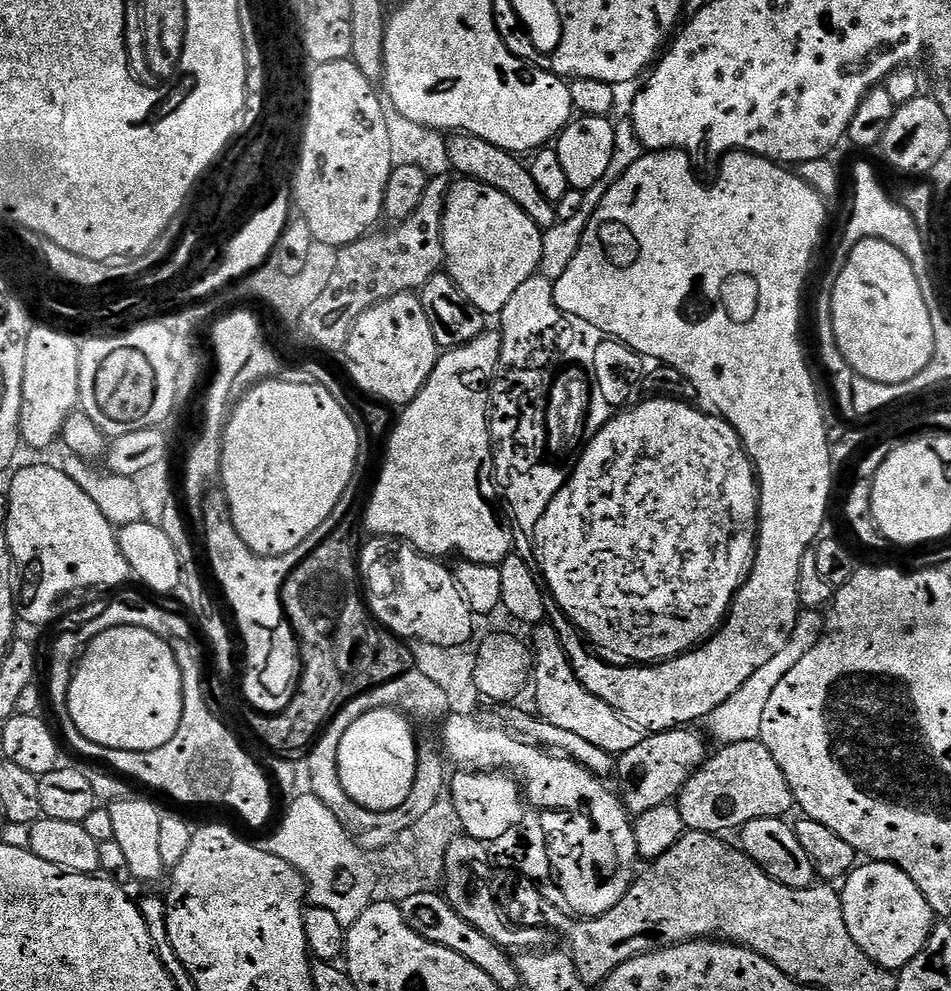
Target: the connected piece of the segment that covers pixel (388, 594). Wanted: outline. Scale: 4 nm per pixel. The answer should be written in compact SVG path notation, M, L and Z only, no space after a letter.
M377 536L369 541L364 549L359 549L358 571L362 577L363 591L366 593L366 603L377 621L389 632L408 642L420 641L434 646L467 645L472 636L474 613L456 585L453 569L443 568L439 559L426 556L412 545L391 536Z

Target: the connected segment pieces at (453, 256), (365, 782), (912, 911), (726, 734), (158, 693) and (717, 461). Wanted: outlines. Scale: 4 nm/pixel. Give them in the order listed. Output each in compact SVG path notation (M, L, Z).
M460 178L449 187L444 203L442 218L442 246L444 247L444 268L448 277L484 312L485 317L499 317L501 310L510 302L514 290L526 282L526 278L537 275L542 258L542 229L529 218L502 190L486 186L477 180Z
M372 706L369 712L362 713L352 725L343 729L342 742L338 746L338 774L346 793L354 801L372 811L390 811L402 806L414 785L418 759L416 736L412 733L413 721L405 713L391 706L376 707L380 706Z
M881 860L857 863L844 877L839 894L850 938L854 938L878 966L889 970L905 968L926 946L934 927L932 907L910 874L903 872L897 864Z
M801 611L800 616L796 619L794 630L790 634L786 646L782 646L781 652L774 654L774 658L770 658L770 662L766 662L766 666L762 666L762 670L754 670L754 674L750 674L750 678L742 686L742 690L738 690L738 694L734 694L730 698L726 698L726 702L722 702L722 706L715 708L712 715L707 717L706 724L712 727L713 738L720 740L721 745L760 739L762 713L766 711L766 702L770 702L770 694L774 694L778 682L782 682L782 678L786 678L786 674L790 674L790 670L794 670L794 666L798 666L798 662L802 662L802 658L806 658L806 654L810 654L810 650L814 650L823 630L824 616L819 611Z
M112 628L89 640L75 665L68 706L74 726L103 748L149 752L166 746L182 722L184 687L174 650L145 628Z
M648 398L645 401L645 404L640 404L637 408L629 407L621 411L602 430L598 430L595 438L580 453L571 476L546 507L536 528L538 564L541 569L544 567L542 580L547 591L593 645L601 649L609 648L620 655L617 657L628 662L659 662L679 656L713 635L714 630L719 629L724 617L728 615L732 597L751 569L758 535L758 477L736 431L725 422L723 416L707 416L692 408L696 406L682 400Z

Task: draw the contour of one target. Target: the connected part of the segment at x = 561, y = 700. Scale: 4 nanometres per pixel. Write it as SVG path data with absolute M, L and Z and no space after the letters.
M545 622L535 625L531 632L530 645L539 649L540 654L536 711L543 720L554 726L562 726L562 730L571 730L572 733L586 738L586 742L594 742L594 746L602 746L602 750L613 754L634 750L634 746L644 740L646 729L638 726L638 722L630 722L630 718L626 718L621 712L614 710L614 706L602 702L602 698L590 694L590 690L582 686L554 626Z

